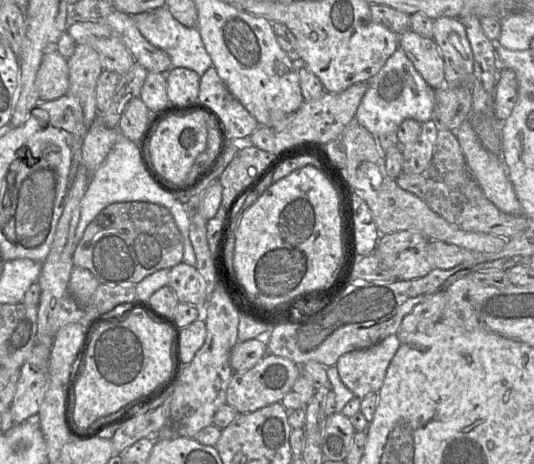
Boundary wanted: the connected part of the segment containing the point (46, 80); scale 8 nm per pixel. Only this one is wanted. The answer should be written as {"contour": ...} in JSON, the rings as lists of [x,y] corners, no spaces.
{"contour":[[[48,46],[37,73],[37,89],[40,101],[57,99],[69,91],[69,69],[55,46]]]}

